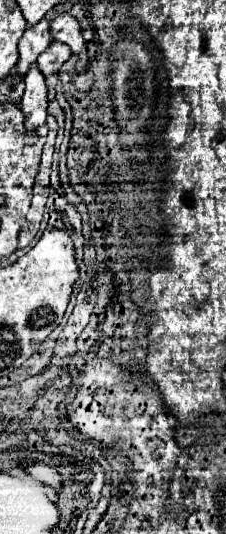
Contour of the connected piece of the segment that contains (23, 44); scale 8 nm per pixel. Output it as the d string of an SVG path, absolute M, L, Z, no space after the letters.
M44 17L40 23L28 27L18 43L20 49L20 59L16 63L16 69L20 71L20 75L26 75L28 69L36 63L38 55L42 51L46 51L46 47L52 43L50 37L50 21Z

